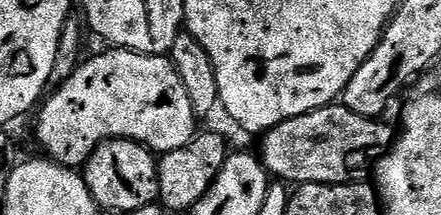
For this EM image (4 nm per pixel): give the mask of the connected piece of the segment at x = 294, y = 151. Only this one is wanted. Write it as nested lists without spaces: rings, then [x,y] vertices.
[[[335,102],[291,120],[280,122],[261,137],[260,159],[271,177],[303,184],[353,184],[371,171],[380,157],[390,151],[395,129],[369,120]]]

